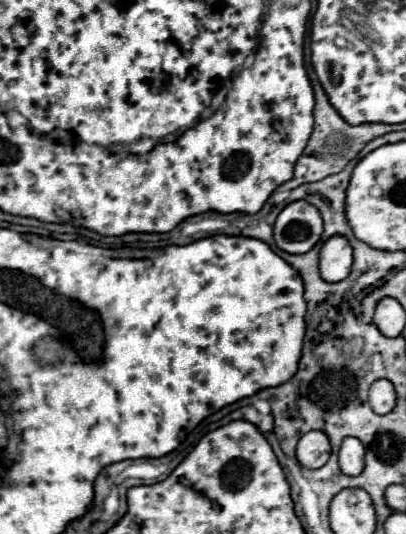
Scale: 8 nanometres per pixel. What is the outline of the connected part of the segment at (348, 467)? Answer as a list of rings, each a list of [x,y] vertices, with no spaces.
[[[356,437],[344,439],[340,447],[340,469],[344,475],[356,477],[364,471],[364,445]]]

